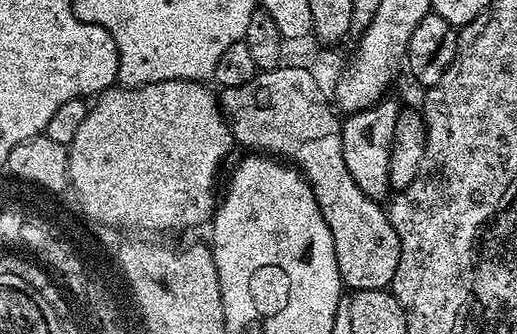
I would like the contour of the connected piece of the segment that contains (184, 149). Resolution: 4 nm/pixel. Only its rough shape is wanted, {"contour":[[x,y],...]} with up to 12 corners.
{"contour":[[204,82],[115,85],[67,147],[104,222],[213,217],[234,139]]}

